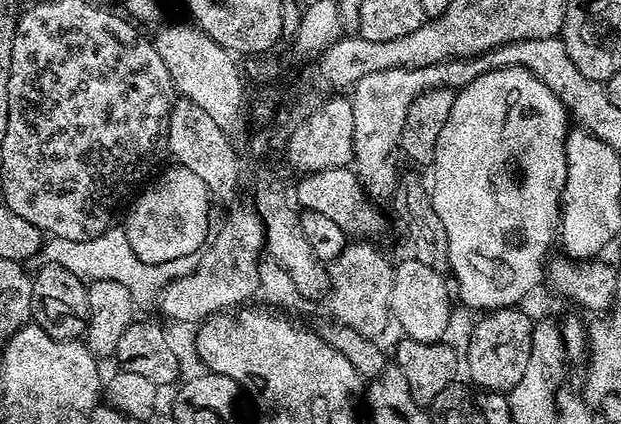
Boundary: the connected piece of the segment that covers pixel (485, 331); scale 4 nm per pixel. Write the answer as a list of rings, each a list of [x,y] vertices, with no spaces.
[[[522,307],[495,309],[479,317],[482,318],[475,323],[470,333],[466,353],[464,349],[465,372],[466,369],[470,372],[469,380],[475,386],[478,384],[479,390],[509,394],[510,389],[520,383],[524,370],[528,368],[528,359],[532,355],[534,321]]]

